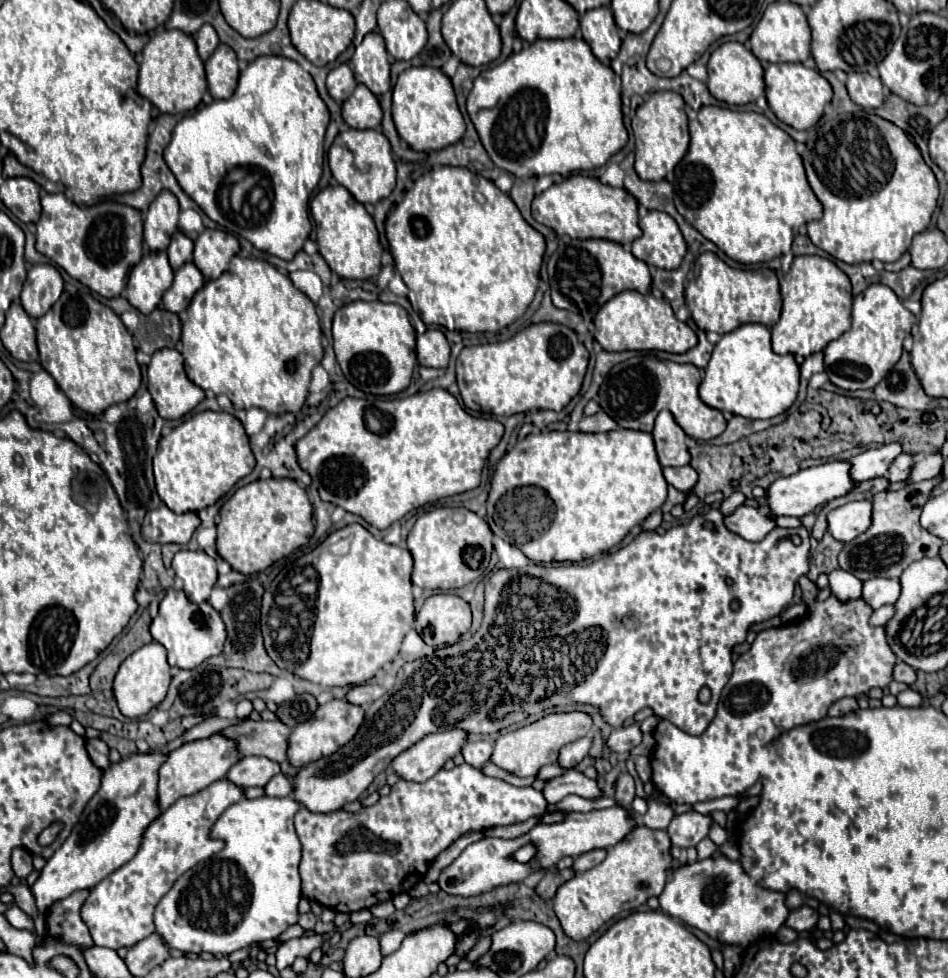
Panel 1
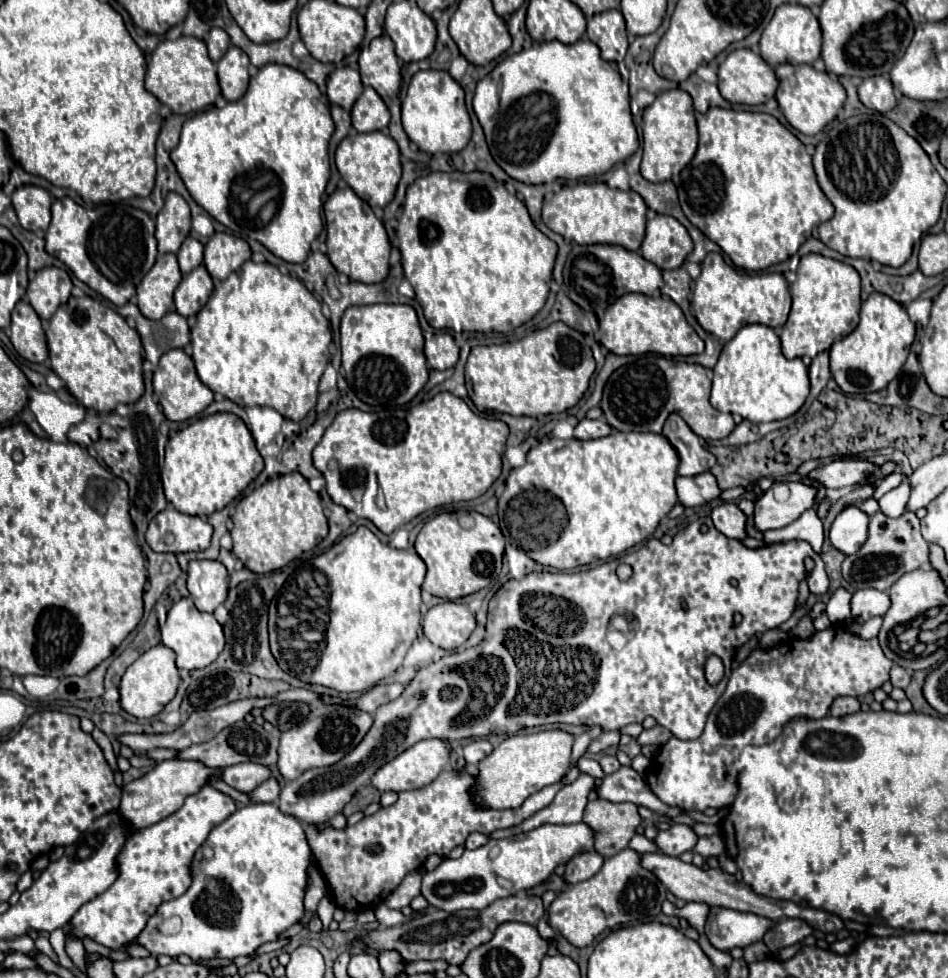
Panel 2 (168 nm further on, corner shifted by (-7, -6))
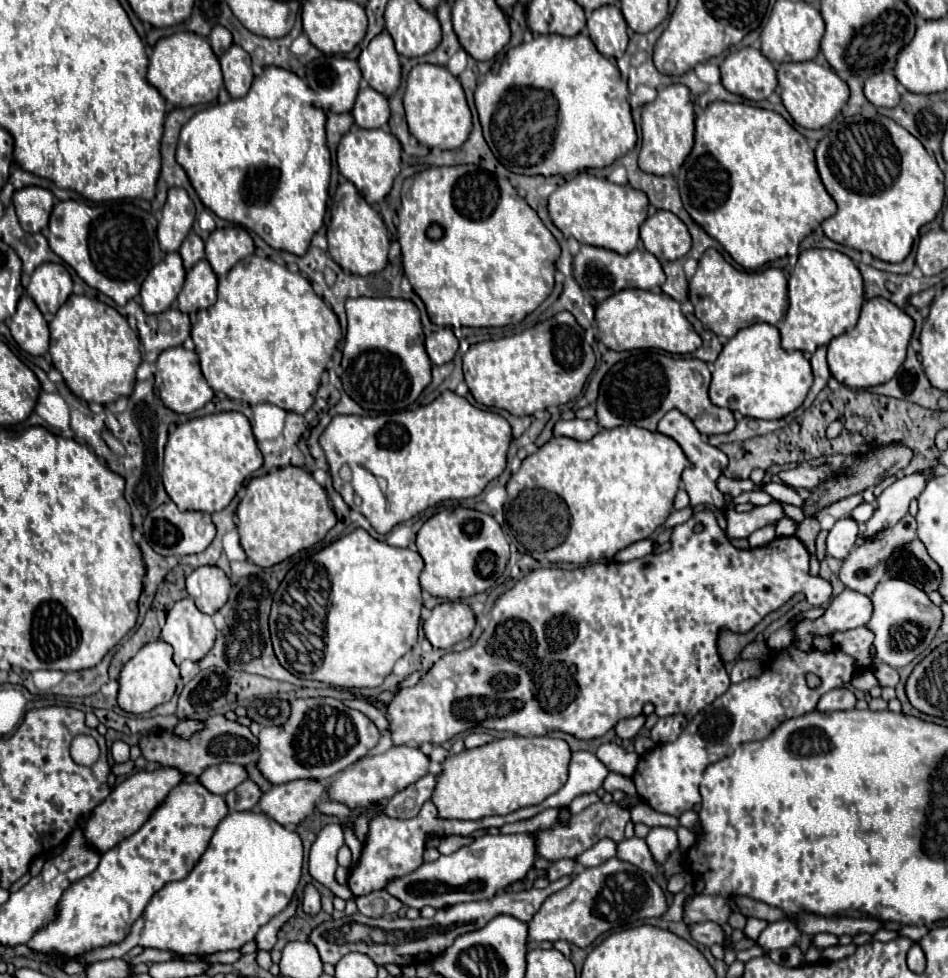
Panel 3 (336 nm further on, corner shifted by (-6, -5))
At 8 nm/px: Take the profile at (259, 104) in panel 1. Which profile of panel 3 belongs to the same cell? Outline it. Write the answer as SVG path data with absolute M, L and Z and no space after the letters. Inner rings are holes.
M266 67L262 71L262 75L258 75L252 81L252 87L248 91L246 97L239 99L230 99L228 103L222 105L212 105L208 109L198 111L184 127L178 139L178 147L176 147L176 161L182 165L182 169L188 173L188 179L192 181L192 187L196 189L200 201L212 211L216 213L220 219L226 219L234 225L240 225L248 231L254 231L256 235L260 235L272 249L278 251L288 251L292 255L304 255L312 235L323 226L324 213L327 211L327 201L329 198L330 185L330 151L326 145L326 113L314 105L316 93L292 71L288 69L280 69L280 67Z

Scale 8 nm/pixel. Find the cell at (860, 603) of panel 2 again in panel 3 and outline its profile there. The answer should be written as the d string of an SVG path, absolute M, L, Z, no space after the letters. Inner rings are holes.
M844 589L830 601L826 613L816 619L804 619L796 625L796 645L804 651L812 649L814 635L832 635L834 631L844 631L852 627L866 625L872 617L872 599L868 595Z

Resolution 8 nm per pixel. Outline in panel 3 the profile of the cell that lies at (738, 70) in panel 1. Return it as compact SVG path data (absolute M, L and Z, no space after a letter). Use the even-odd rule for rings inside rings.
M754 47L732 51L720 65L720 73L724 89L750 101L768 99L778 85L772 63Z

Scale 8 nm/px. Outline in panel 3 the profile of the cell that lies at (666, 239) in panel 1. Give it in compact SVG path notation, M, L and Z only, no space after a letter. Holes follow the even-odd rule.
M656 211L640 227L644 247L662 263L684 257L692 247L686 225L670 211Z

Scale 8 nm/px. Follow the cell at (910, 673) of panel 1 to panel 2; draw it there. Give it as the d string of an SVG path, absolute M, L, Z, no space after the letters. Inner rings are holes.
M893 666L891 672L889 672L889 676L891 676L891 684L899 686L899 688L905 688L911 682L911 676L901 666Z

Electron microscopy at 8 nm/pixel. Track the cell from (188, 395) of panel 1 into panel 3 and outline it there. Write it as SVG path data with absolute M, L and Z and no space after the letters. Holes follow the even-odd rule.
M172 347L160 353L156 361L156 391L162 403L174 413L192 413L196 409L202 409L214 397L214 391L200 371L198 355L184 347Z

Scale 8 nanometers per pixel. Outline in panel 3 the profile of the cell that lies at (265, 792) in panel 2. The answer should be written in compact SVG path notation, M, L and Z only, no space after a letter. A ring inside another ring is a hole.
M246 779L236 789L232 789L224 799L232 811L250 811L256 809L260 797L262 797L262 789L254 781Z

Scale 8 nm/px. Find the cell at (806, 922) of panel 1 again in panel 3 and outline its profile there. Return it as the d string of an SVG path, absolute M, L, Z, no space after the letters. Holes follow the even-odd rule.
M788 919L782 921L774 921L770 923L758 937L758 945L764 951L772 951L772 949L786 949L790 945L794 945L800 937L800 931L796 929L796 925Z

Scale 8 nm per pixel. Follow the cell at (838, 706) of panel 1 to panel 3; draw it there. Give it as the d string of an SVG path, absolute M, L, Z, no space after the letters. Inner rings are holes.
M832 689L826 695L822 695L818 703L818 711L842 711L842 709L854 709L856 697L850 689Z

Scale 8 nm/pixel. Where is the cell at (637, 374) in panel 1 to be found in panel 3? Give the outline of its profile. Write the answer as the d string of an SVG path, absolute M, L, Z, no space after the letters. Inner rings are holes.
M638 349L620 355L622 359L612 365L604 375L598 395L596 419L604 429L618 425L636 425L656 431L656 425L670 409L680 409L702 435L730 433L736 425L730 409L720 409L708 399L710 369L700 359L676 359L660 349Z

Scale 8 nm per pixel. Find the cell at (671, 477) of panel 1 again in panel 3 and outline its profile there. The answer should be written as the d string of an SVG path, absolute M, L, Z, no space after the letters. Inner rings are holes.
M724 475L718 477L716 487L718 487L724 495L730 495L730 497L738 497L738 495L744 493L744 491L756 491L756 489L760 489L760 487L754 485L750 479L738 481L738 479L728 479L728 477L724 477Z

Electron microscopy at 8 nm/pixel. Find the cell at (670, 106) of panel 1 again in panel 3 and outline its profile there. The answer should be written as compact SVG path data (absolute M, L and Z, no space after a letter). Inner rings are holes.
M668 85L658 89L658 97L646 103L642 109L642 143L638 156L638 167L652 175L676 175L676 169L684 163L692 151L695 136L694 103L690 89L684 85Z

